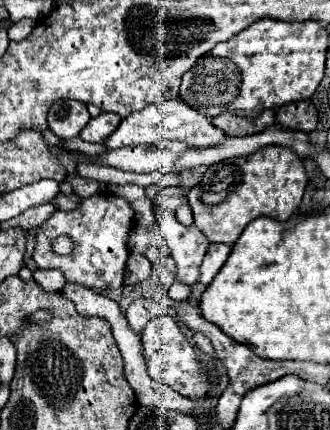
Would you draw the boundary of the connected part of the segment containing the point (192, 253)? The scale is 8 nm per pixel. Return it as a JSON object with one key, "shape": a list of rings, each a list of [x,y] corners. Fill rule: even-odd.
{"shape":[[[155,206],[154,214],[164,232],[166,244],[172,250],[172,258],[178,268],[178,280],[192,286],[198,280],[200,264],[208,252],[208,238],[204,238],[196,226],[180,224],[170,208]]]}

